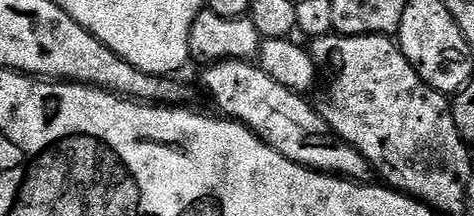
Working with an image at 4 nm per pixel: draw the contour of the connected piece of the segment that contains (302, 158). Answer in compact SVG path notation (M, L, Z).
M230 59L213 63L202 68L203 87L207 90L209 98L215 102L214 110L220 116L234 119L236 123L242 123L250 131L254 131L256 137L263 140L268 147L272 147L281 157L293 161L297 165L307 167L310 171L319 171L323 175L337 175L341 179L352 179L355 183L371 183L373 172L369 161L361 157L361 153L353 145L336 135L327 122L319 116L318 110L306 103L304 96L273 81L254 62L245 59Z

